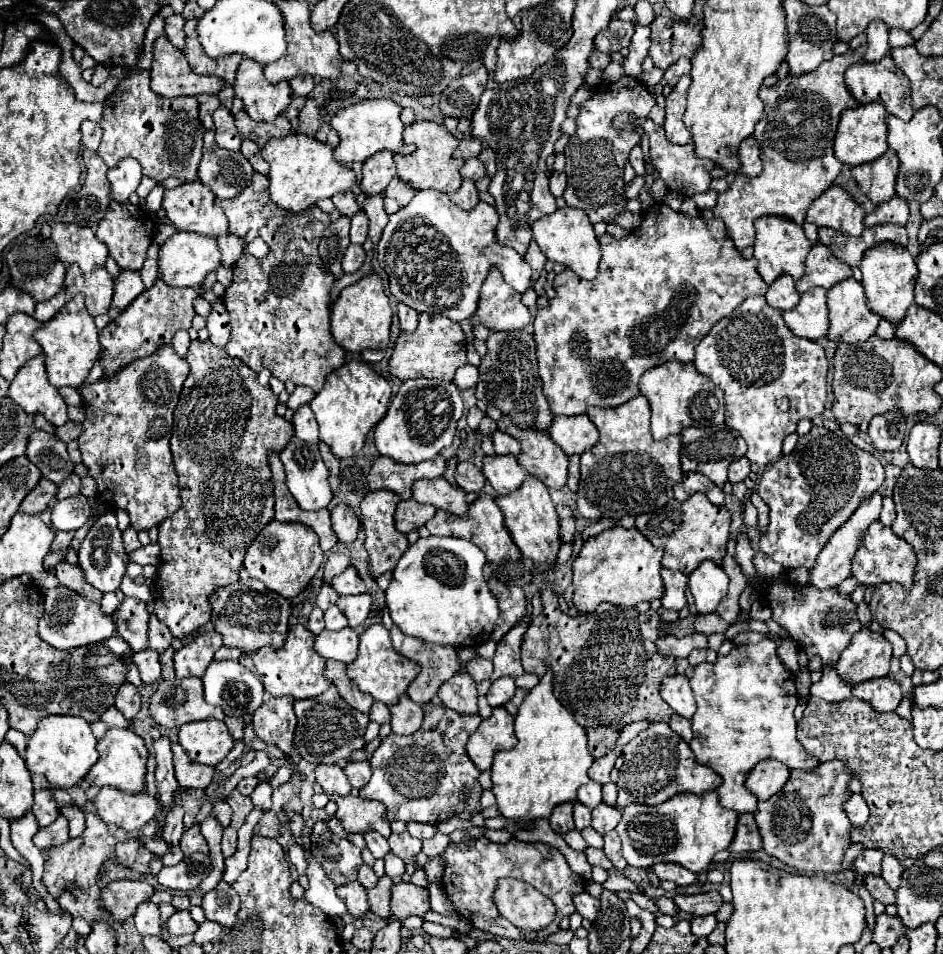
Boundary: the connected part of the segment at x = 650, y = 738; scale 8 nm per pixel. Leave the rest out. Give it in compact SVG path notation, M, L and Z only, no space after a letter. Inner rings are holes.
M651 723L635 739L631 739L623 749L623 759L625 763L619 769L617 781L619 807L625 807L629 803L659 805L677 793L689 791L695 795L703 795L721 785L721 777L717 777L713 769L697 763L689 745L677 733L673 733L667 723Z

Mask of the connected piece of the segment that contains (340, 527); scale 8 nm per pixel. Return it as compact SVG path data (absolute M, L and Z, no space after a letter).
M339 503L331 511L331 523L333 523L333 529L335 529L341 543L353 543L357 539L359 519L357 519L355 511L349 505Z

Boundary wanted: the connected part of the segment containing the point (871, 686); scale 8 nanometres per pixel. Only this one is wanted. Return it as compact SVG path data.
M883 677L883 679L871 679L871 681L863 681L853 685L851 693L857 699L867 701L877 713L889 713L895 711L903 699L901 695L901 687L897 681L893 681L891 677Z

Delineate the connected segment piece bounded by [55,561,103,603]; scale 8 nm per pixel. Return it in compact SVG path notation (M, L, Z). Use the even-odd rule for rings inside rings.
M61 561L61 563L55 565L55 575L57 575L57 579L59 579L59 583L61 583L63 587L67 587L67 589L83 595L83 597L89 597L89 601L93 601L93 603L99 603L99 601L101 601L103 593L97 591L97 589L93 589L93 587L85 581L83 571L79 569L79 565L69 565L69 563L63 563L63 561Z

